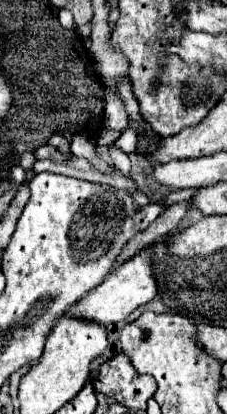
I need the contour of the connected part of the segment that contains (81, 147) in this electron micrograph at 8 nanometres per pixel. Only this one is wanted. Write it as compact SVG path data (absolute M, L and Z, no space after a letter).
M74 135L70 149L72 149L72 153L76 153L76 155L84 157L86 161L94 163L98 169L106 169L108 171L108 163L96 153L96 145L94 145L92 139L88 139L84 135Z

